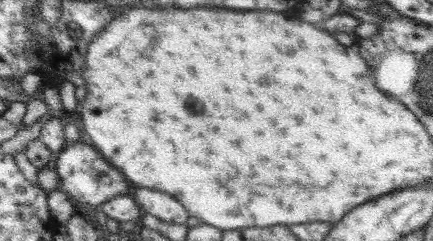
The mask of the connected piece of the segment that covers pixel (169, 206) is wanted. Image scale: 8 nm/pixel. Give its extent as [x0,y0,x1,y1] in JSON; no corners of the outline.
[134,187,190,225]

